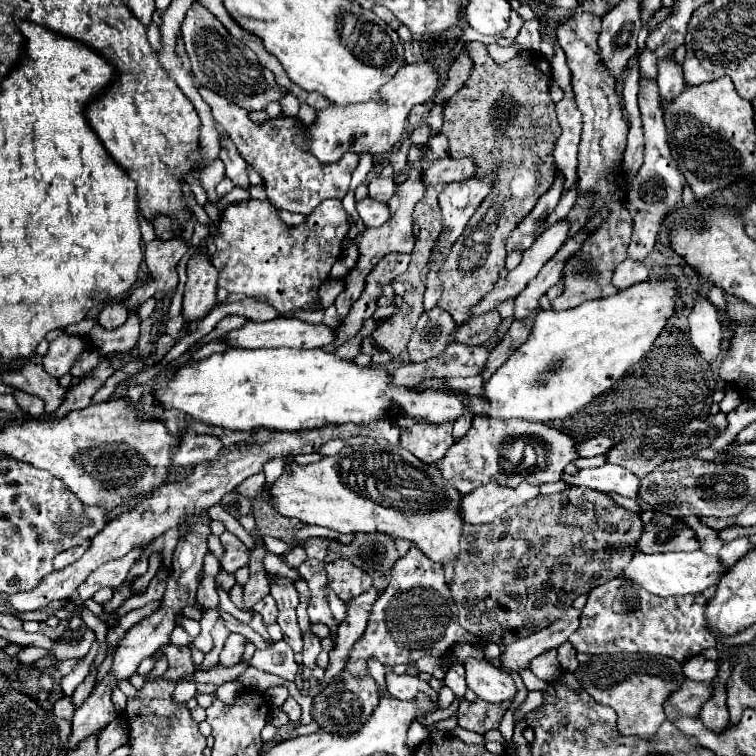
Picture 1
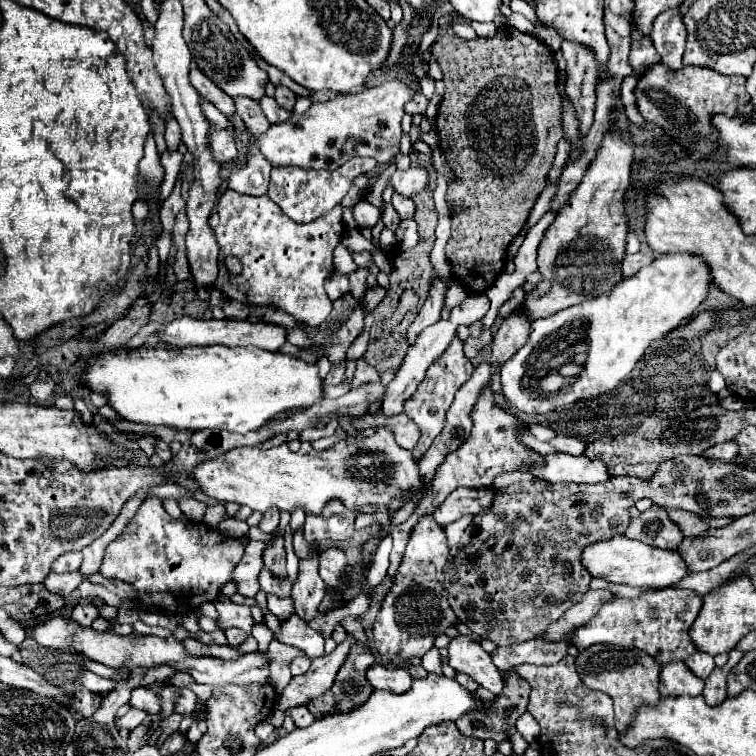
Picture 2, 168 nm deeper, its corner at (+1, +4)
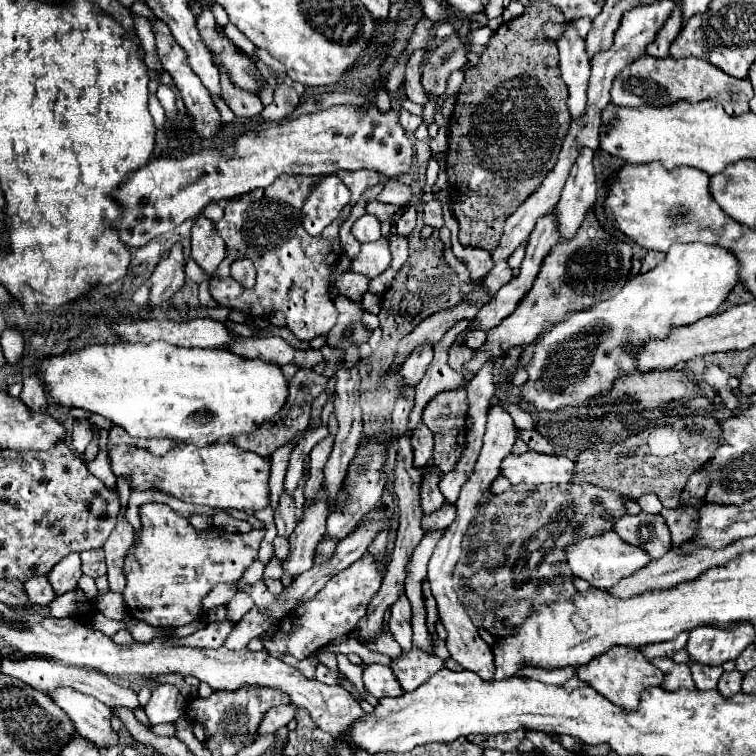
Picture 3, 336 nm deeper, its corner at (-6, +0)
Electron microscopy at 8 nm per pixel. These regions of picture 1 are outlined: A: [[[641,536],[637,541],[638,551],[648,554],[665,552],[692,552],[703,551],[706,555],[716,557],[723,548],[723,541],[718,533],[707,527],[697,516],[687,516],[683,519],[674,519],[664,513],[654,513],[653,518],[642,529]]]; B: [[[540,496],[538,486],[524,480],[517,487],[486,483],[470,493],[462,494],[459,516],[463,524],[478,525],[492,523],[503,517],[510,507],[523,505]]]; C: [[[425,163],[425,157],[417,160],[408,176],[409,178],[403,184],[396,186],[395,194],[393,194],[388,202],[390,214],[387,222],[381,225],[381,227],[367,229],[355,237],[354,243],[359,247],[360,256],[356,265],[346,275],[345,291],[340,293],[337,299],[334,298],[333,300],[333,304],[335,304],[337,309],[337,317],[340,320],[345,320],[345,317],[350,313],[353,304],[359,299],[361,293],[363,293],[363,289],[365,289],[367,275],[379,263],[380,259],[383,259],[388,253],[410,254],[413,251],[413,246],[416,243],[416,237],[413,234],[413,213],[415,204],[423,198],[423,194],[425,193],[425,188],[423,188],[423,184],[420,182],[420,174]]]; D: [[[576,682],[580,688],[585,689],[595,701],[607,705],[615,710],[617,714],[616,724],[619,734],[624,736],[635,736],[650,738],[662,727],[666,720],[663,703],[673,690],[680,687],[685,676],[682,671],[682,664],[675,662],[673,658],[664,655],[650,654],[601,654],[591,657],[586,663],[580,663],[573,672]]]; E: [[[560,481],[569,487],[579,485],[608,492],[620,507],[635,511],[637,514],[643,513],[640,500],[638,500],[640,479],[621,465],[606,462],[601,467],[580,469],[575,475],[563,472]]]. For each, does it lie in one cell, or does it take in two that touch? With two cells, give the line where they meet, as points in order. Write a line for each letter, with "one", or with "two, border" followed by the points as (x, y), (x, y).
A: two, border (680, 519), (693, 531), (700, 549)
B: one
C: one
D: one
E: two, border (610, 494), (614, 492), (625, 497), (637, 499)

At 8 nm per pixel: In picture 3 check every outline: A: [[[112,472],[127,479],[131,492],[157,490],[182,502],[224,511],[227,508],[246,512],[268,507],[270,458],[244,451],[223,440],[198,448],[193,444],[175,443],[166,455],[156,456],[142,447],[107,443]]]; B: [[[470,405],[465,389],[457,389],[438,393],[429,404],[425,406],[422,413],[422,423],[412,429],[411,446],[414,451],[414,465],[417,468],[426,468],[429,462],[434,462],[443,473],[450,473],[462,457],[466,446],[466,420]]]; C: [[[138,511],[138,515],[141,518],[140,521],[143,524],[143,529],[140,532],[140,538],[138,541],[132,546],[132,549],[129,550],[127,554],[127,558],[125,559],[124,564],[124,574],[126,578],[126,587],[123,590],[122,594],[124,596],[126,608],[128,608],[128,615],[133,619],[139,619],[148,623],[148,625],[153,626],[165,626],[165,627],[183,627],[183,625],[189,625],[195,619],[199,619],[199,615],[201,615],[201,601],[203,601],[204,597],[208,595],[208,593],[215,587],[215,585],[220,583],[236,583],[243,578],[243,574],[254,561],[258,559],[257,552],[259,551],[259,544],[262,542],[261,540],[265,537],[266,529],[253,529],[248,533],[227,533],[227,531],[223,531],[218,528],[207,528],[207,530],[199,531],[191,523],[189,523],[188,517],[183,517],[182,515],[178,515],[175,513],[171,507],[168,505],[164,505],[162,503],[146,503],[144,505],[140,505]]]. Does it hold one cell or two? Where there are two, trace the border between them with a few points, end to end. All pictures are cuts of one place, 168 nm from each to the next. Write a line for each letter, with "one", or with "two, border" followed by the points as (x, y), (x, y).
A: one
B: two, border (422, 423), (433, 435), (432, 461)
C: one

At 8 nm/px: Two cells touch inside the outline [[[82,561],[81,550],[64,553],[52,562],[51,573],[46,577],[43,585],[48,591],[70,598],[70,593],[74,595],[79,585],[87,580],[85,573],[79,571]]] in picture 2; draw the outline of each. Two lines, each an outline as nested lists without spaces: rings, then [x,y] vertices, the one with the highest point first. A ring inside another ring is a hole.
[[[81,550],[70,551],[64,553],[61,557],[52,562],[51,572],[56,574],[63,574],[66,572],[78,571],[83,561]]]
[[[78,571],[66,572],[63,574],[49,573],[43,582],[48,591],[57,593],[60,596],[71,597],[70,593],[76,593],[77,588],[87,580],[85,573]]]

